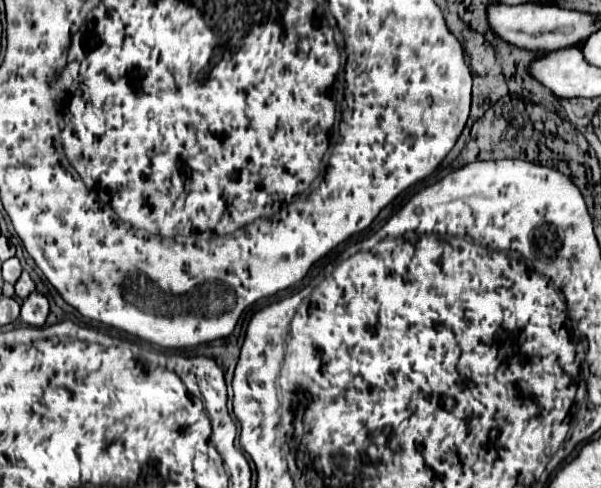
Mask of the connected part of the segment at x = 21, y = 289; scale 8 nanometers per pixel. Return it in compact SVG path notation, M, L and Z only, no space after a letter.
M22 272L22 276L20 276L18 282L16 282L16 296L18 296L18 298L26 298L32 290L34 290L32 278L28 276L28 272Z

